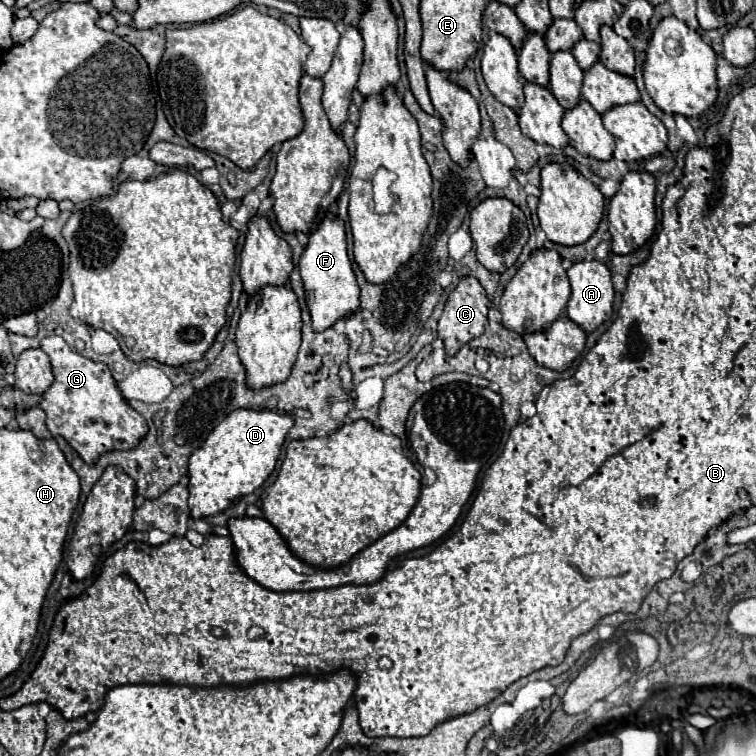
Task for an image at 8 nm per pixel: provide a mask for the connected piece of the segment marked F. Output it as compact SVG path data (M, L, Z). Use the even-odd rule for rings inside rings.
M337 215L323 217L315 231L309 233L309 243L299 261L301 279L305 283L305 297L307 307L311 311L313 329L325 331L331 327L339 317L347 317L359 307L359 285L355 281L353 265L347 253L347 235L345 235L345 221Z

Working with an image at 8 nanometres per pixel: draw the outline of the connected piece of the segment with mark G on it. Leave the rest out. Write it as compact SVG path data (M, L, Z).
M47 335L41 349L51 357L53 385L43 393L41 409L47 413L47 429L53 437L61 435L83 457L85 463L95 463L97 457L113 449L133 449L147 433L145 419L133 411L117 389L115 379L105 363L95 363L75 351L59 335Z

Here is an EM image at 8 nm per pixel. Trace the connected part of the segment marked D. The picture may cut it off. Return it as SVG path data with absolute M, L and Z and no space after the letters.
M235 409L229 413L209 437L193 451L189 459L189 511L193 519L203 519L227 509L233 501L253 493L273 473L281 455L281 447L293 417L275 411Z

